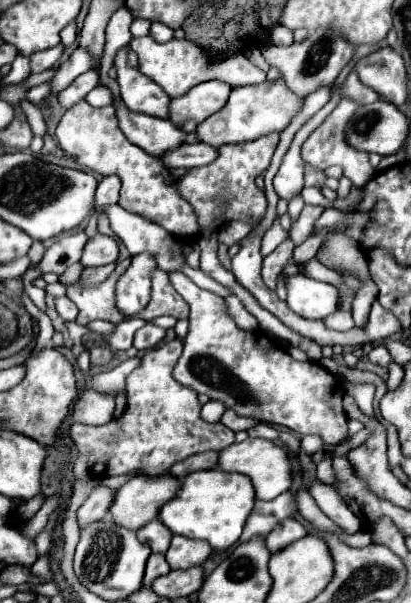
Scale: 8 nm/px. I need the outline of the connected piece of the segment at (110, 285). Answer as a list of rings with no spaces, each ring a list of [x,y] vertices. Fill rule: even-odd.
[[[131,258],[118,261],[113,273],[99,285],[83,287],[79,283],[73,283],[67,287],[67,297],[79,307],[79,317],[77,317],[79,325],[87,325],[93,319],[105,319],[113,323],[125,321],[125,315],[121,315],[115,307],[115,283],[130,264]]]

